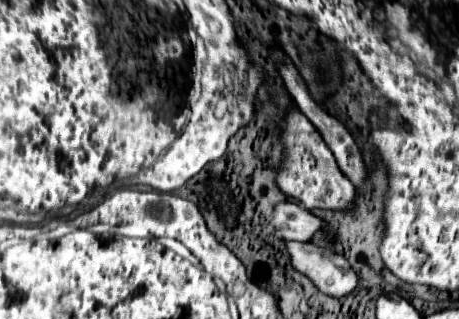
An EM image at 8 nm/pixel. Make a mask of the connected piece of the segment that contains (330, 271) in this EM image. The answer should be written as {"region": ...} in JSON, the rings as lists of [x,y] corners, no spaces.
{"region":[[[287,242],[293,268],[303,272],[323,294],[343,298],[357,290],[357,272],[349,266],[343,254],[331,248],[321,248],[311,242]]]}

